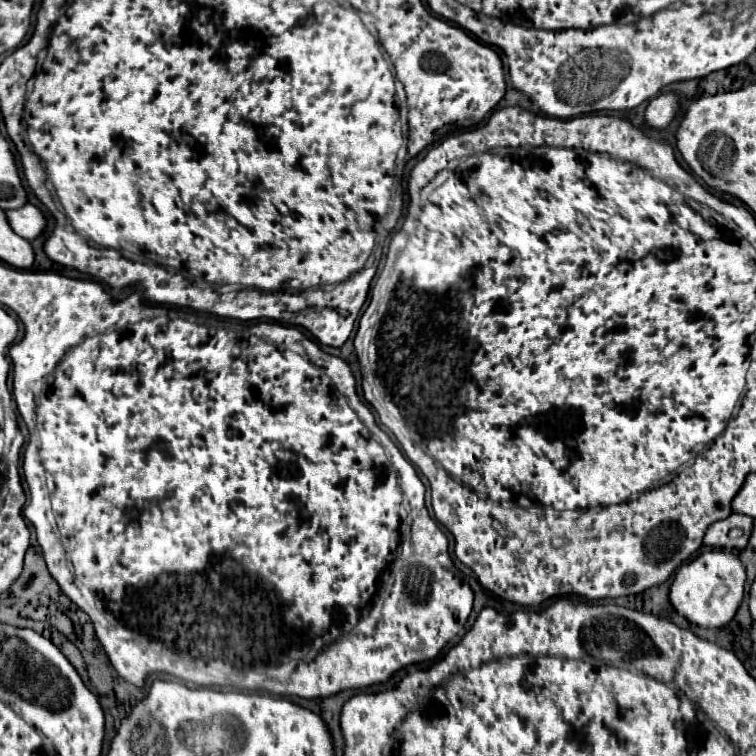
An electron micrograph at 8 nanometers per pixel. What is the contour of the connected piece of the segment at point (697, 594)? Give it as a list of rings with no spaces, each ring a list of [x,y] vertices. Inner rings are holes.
[[[711,549],[679,567],[671,585],[669,599],[673,607],[691,623],[699,627],[723,627],[729,623],[745,595],[745,565],[729,549]]]

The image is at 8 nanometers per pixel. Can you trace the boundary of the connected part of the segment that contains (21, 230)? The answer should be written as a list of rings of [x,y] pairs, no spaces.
[[[31,203],[21,209],[7,211],[7,219],[9,219],[11,229],[15,229],[15,233],[27,241],[37,239],[47,227],[47,219],[45,219],[43,211]]]

